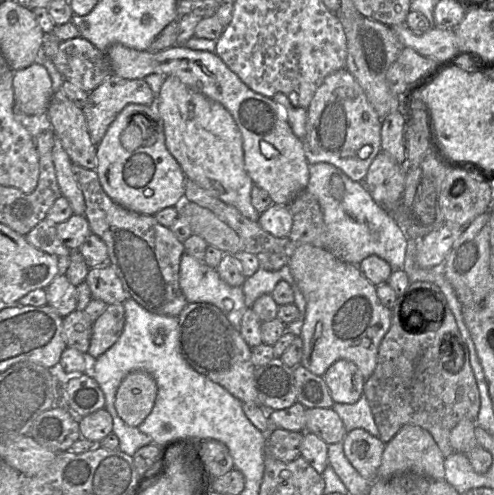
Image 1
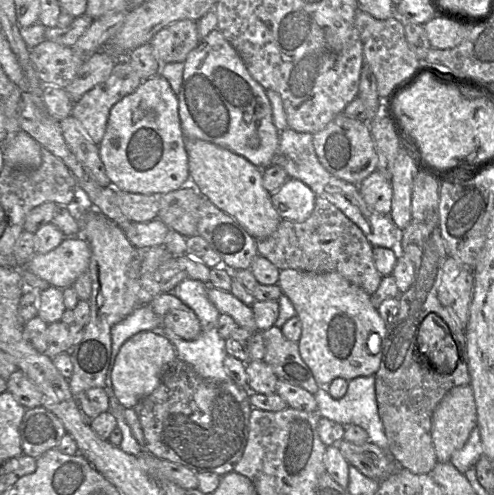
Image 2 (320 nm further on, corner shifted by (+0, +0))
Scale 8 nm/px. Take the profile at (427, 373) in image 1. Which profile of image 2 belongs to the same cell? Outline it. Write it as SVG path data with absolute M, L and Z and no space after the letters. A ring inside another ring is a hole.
M412 220L402 230L402 243L404 255L414 264L414 278L409 289L398 297L398 312L388 326L385 349L380 366L375 373L375 395L378 413L383 423L385 435L388 440L388 453L399 468L408 469L414 474L429 474L438 460L431 437L432 415L446 393L453 387L470 384L471 378L466 363L466 334L454 315L444 307L437 296L443 266L448 257L445 242L442 238L440 226L428 225L424 222ZM429 313L437 314L448 326L450 334L459 351L459 361L451 374L443 374L421 364L414 356L417 347L417 336L423 320Z

